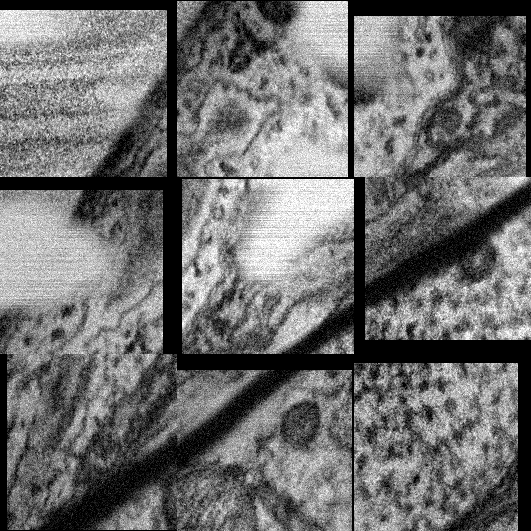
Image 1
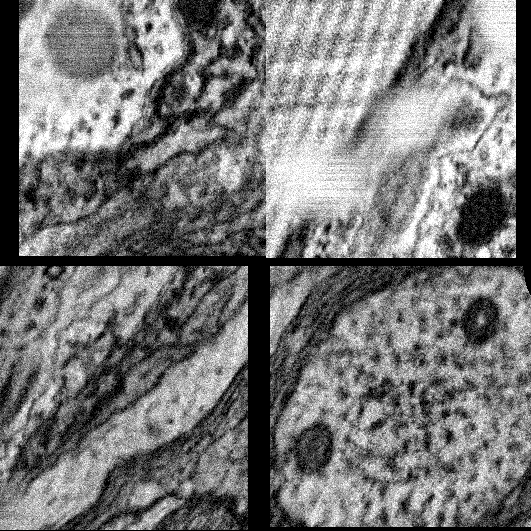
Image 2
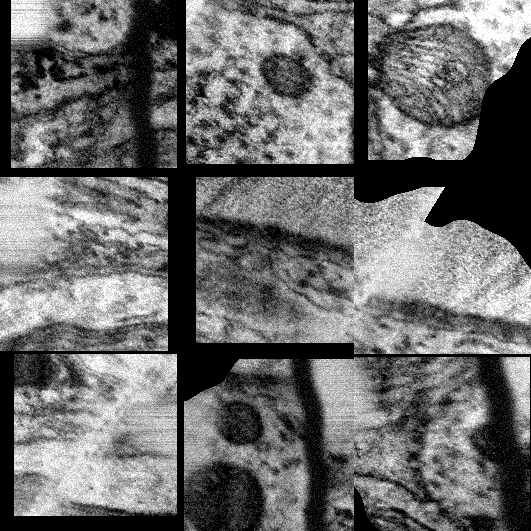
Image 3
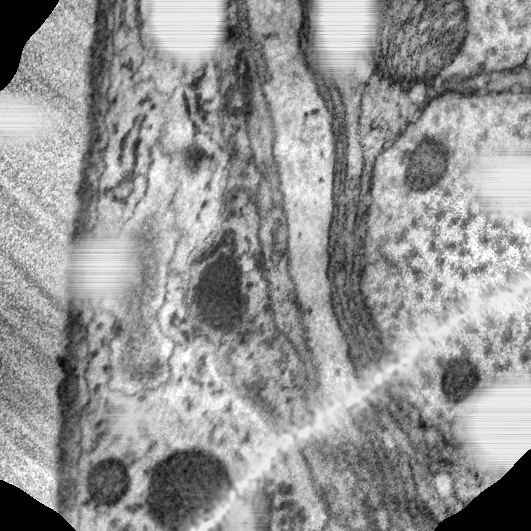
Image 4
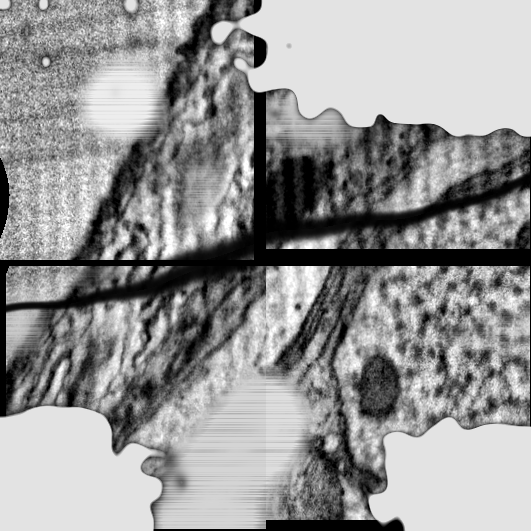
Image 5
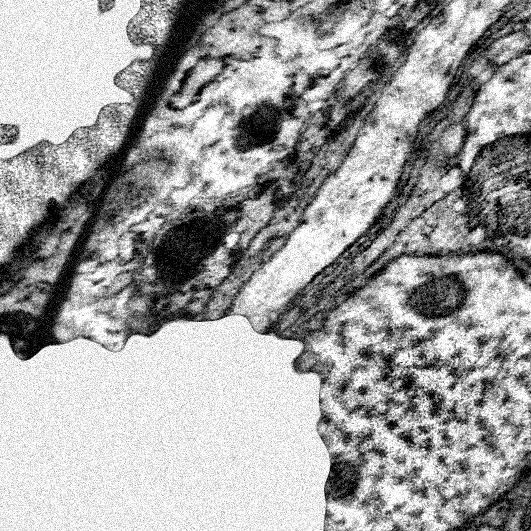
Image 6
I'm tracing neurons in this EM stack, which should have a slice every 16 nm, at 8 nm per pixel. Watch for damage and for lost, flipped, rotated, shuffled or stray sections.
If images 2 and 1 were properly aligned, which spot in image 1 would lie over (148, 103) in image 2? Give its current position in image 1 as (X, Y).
(420, 131)

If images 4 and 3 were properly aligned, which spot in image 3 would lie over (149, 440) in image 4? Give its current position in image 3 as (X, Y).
(278, 468)

